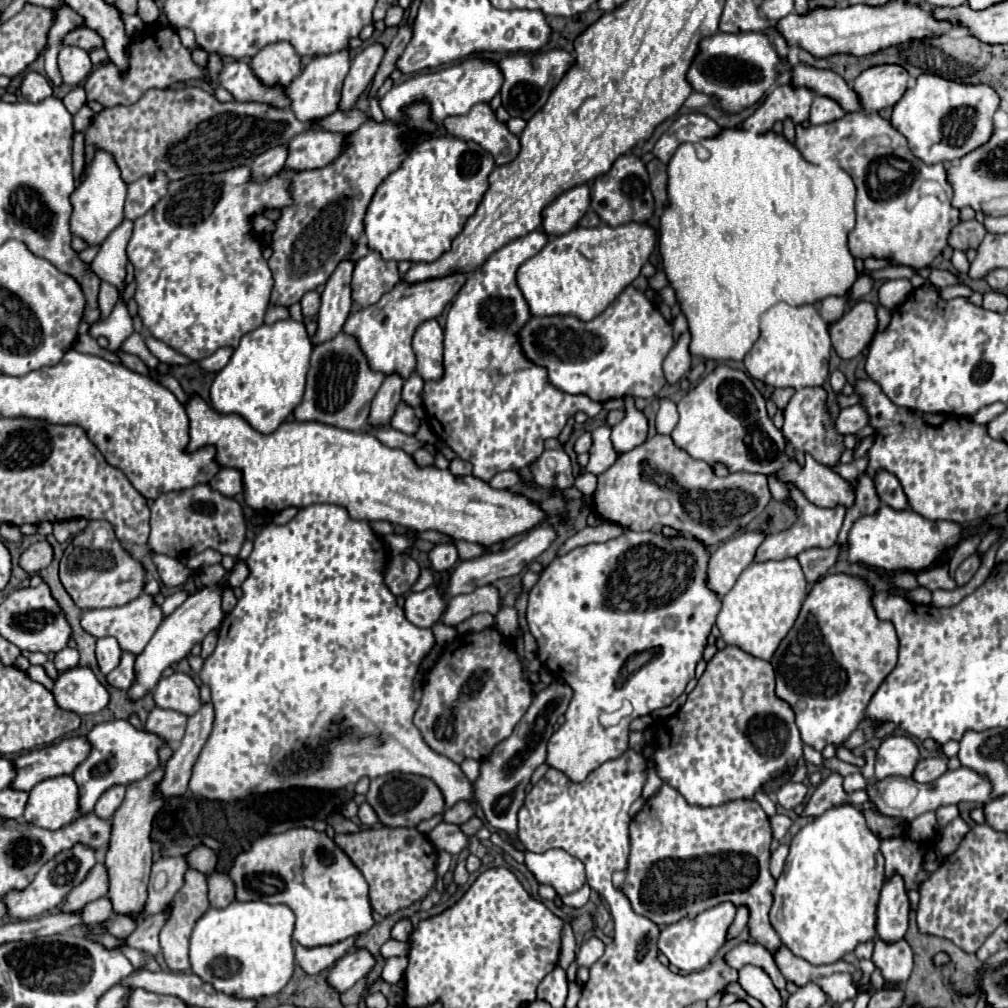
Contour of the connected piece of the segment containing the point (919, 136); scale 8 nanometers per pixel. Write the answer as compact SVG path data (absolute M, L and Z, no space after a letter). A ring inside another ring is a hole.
M922 74L912 88L906 90L906 94L896 102L892 112L892 126L900 130L914 156L918 156L926 164L946 162L946 160L958 160L972 150L986 144L994 132L994 114L1000 106L998 94L986 86L986 84L960 84L948 78L942 78L938 74Z

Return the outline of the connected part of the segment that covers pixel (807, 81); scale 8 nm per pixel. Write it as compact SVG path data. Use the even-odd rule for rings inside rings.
M796 64L790 68L794 86L806 86L812 92L828 96L836 100L846 112L856 112L862 108L860 96L852 90L852 86L832 70L818 70L806 64Z

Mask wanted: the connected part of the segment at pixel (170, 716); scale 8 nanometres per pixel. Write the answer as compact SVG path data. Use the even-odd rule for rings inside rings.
M154 708L146 720L146 730L156 732L158 736L166 738L168 744L176 746L186 732L186 722L188 722L188 716L184 716L176 710Z

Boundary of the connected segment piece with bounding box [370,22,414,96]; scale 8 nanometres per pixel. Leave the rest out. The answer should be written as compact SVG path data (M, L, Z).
M404 22L404 24L398 28L398 34L396 34L396 38L392 40L392 44L388 46L388 50L386 50L386 54L384 54L384 58L382 58L382 64L380 64L378 72L376 72L376 78L374 78L370 96L376 94L376 90L382 86L382 82L384 82L384 80L390 76L390 72L394 70L396 60L400 58L400 54L404 52L404 48L408 46L408 42L410 42L410 38L412 38L412 26L414 26L414 24Z

